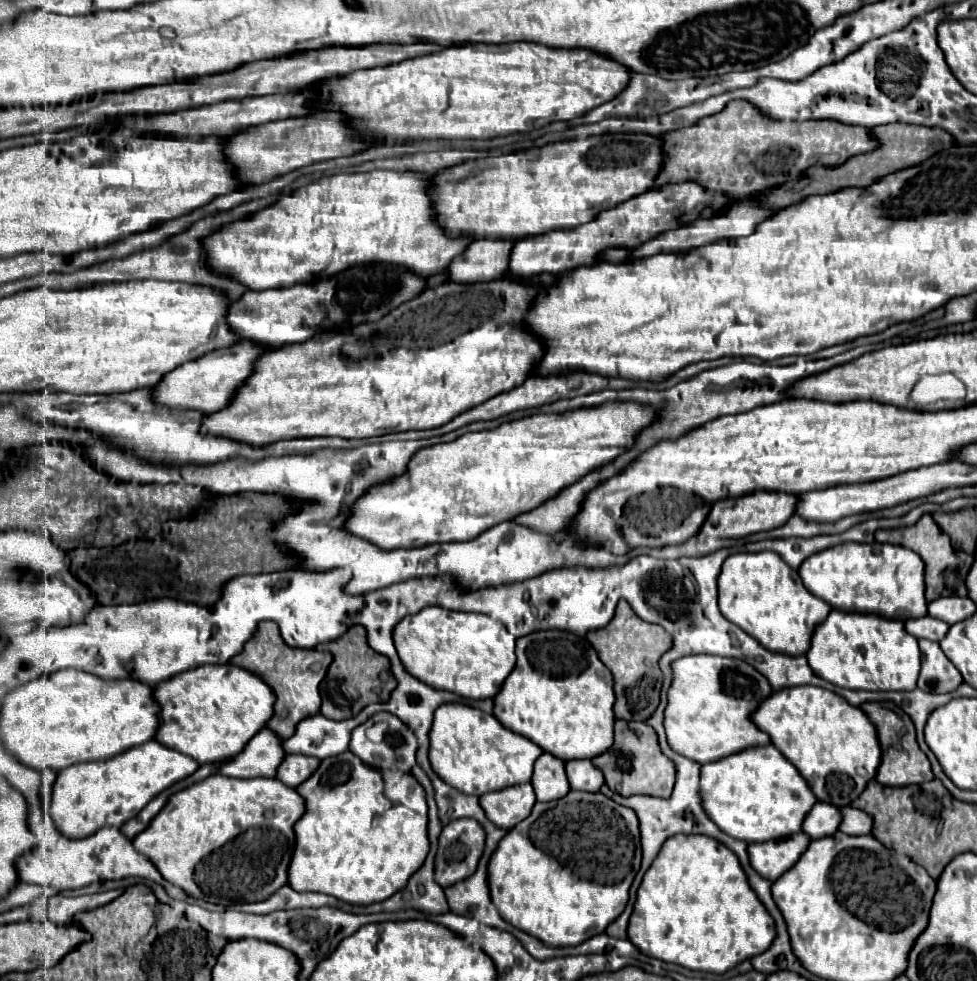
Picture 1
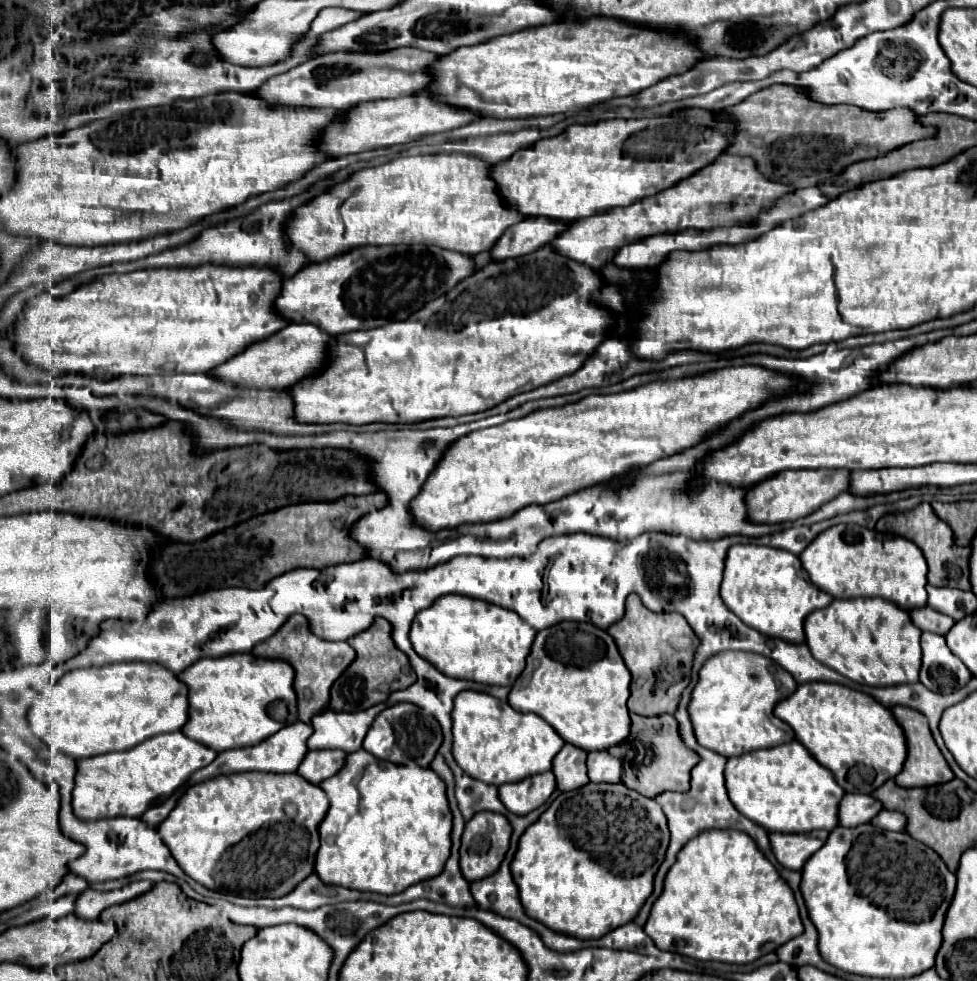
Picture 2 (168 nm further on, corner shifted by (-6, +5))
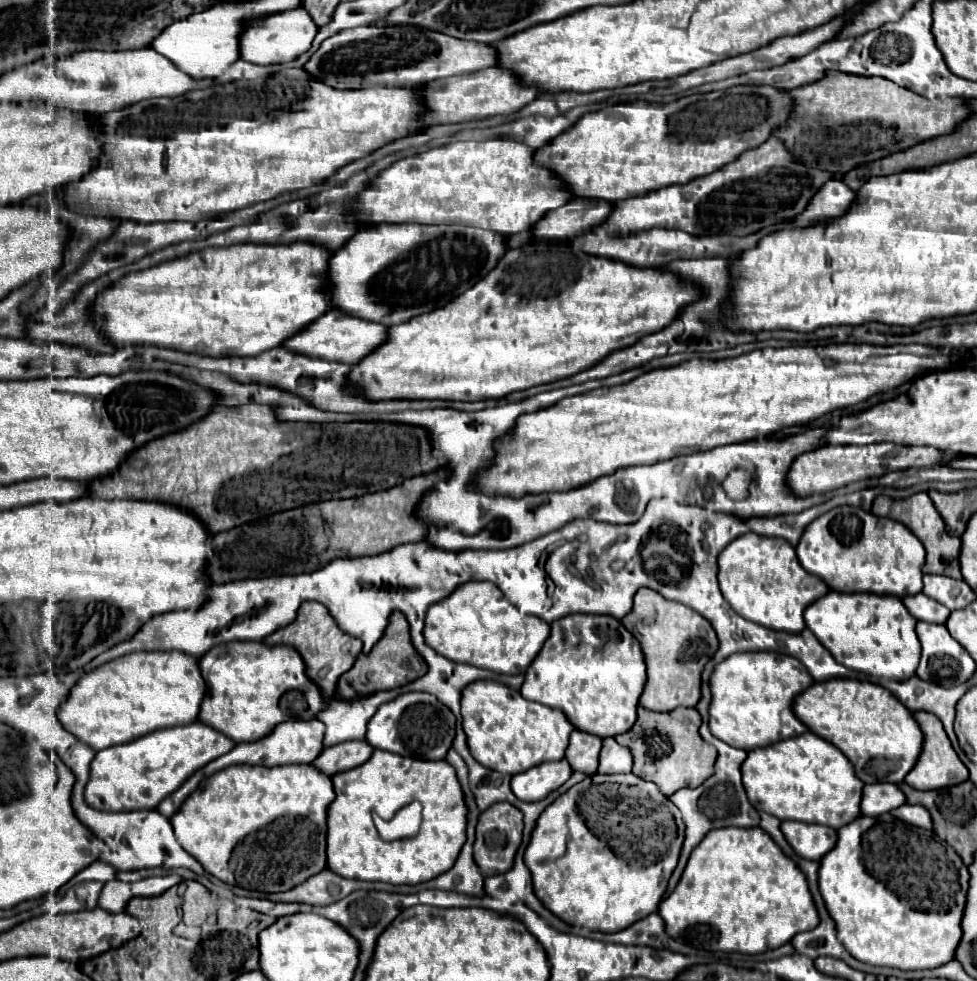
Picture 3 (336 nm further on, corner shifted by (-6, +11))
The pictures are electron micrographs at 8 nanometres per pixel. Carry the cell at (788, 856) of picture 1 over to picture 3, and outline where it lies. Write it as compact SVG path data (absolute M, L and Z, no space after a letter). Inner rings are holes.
M783 821L781 831L797 855L813 861L819 861L837 843L837 831L825 825Z

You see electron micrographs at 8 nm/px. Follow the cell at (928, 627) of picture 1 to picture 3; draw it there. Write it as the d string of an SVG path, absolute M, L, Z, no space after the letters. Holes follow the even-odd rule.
M919 593L919 595L913 595L913 597L905 597L903 599L905 607L909 609L909 613L919 619L919 621L929 621L929 623L945 623L947 617L949 617L949 609L943 607L941 603L929 599L927 595Z

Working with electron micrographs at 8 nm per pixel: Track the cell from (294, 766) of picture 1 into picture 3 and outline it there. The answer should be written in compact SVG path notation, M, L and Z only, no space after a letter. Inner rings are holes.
M347 741L347 743L341 743L341 745L327 747L313 761L313 765L327 775L335 775L335 773L349 771L353 767L363 765L373 755L373 751L375 749L367 741Z

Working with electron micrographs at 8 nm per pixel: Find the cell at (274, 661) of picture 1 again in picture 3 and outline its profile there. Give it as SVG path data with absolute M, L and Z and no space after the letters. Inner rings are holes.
M305 601L299 609L297 619L293 623L289 623L287 627L277 629L273 635L269 635L265 639L265 643L267 645L291 645L291 647L295 647L307 665L307 675L321 687L325 697L331 697L335 693L337 679L353 667L355 659L359 657L359 653L363 649L363 641L343 633L337 627L337 623L333 621L327 607L317 603L317 601Z

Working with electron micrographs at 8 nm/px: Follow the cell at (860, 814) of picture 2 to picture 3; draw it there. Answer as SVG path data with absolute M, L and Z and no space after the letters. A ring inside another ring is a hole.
M877 783L877 785L867 785L863 791L863 801L861 801L861 811L863 815L877 817L883 813L889 813L897 807L907 803L905 793L893 785L893 783Z

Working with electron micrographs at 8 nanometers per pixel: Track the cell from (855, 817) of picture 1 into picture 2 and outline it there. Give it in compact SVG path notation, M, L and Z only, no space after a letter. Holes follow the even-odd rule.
M881 809L881 811L877 813L877 817L873 817L869 823L871 823L871 825L877 825L877 827L881 827L881 829L885 829L885 831L903 831L903 827L905 827L905 817L903 817L903 813Z

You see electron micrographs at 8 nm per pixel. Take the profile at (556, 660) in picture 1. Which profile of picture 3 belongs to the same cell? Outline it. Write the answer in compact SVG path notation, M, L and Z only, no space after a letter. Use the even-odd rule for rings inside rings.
M575 613L551 623L549 639L525 673L521 695L561 709L577 729L605 739L633 727L645 681L645 653L619 619Z

